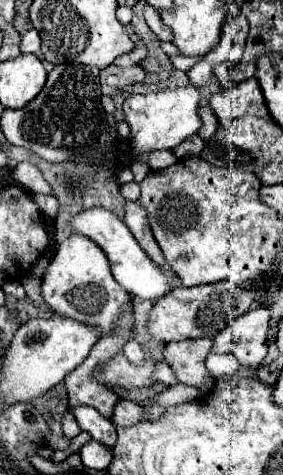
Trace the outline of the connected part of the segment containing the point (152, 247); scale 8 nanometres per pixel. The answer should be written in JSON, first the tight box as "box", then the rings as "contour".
{"box":[125,202,171,270],"contour":[[[125,202],[125,224],[127,228],[133,232],[133,236],[137,238],[137,242],[143,246],[143,250],[155,260],[159,262],[163,268],[171,270],[163,258],[163,252],[159,248],[159,244],[155,242],[151,228],[149,228],[149,220],[147,220],[147,210],[139,204],[139,202]]]}

